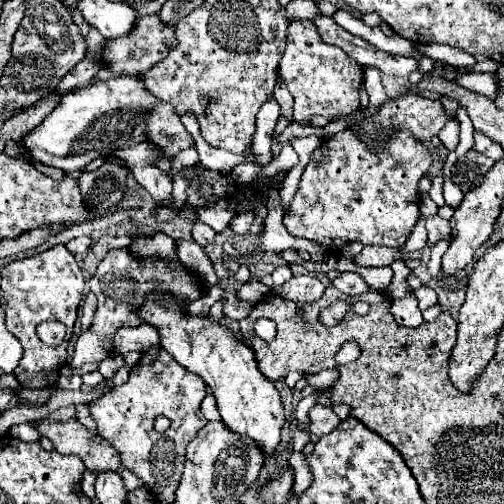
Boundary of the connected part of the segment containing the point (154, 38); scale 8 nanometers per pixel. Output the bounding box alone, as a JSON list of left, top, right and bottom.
[101,14,175,74]

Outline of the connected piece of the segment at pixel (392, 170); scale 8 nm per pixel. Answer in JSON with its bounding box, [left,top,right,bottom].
[283,132,431,254]

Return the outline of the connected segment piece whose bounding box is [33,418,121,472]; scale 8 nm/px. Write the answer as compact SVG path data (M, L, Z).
M49 418L33 422L37 432L49 438L55 450L63 456L79 456L87 470L101 472L101 470L117 470L121 466L121 458L117 450L103 440L99 434L87 430L81 422L55 422Z

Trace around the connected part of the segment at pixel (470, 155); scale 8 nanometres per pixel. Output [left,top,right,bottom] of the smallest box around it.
[451,148,493,192]

